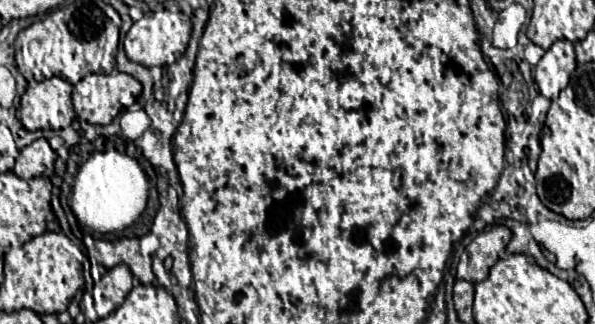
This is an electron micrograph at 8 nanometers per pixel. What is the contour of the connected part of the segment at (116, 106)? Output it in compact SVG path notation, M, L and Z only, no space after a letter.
M114 70L112 74L88 74L84 76L78 84L74 84L74 92L72 92L72 104L76 114L90 122L90 124L100 124L106 126L110 124L124 108L130 108L136 98L140 96L142 86L138 80L134 80L130 74L118 72Z

